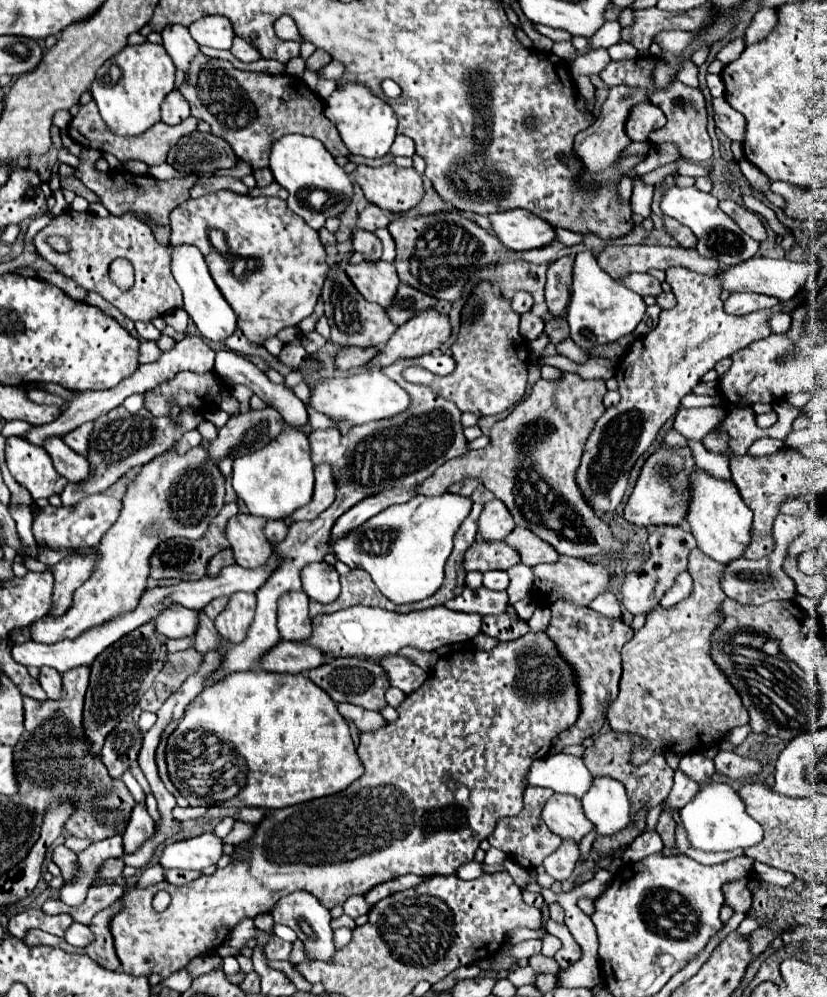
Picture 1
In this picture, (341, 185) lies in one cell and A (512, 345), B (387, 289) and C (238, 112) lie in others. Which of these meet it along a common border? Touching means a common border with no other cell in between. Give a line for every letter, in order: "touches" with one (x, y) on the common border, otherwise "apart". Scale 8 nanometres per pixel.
A: apart
B: apart
C: touches (302, 134)

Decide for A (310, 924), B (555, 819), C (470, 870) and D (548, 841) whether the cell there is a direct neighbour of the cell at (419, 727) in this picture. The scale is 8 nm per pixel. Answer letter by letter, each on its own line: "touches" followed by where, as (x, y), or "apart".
A: touches (304, 890)
B: apart
C: touches (462, 865)
D: touches (509, 816)

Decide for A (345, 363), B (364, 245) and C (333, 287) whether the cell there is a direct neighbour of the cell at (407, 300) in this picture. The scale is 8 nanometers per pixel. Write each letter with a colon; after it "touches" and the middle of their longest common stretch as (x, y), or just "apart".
A: apart
B: apart
C: touches (389, 318)

